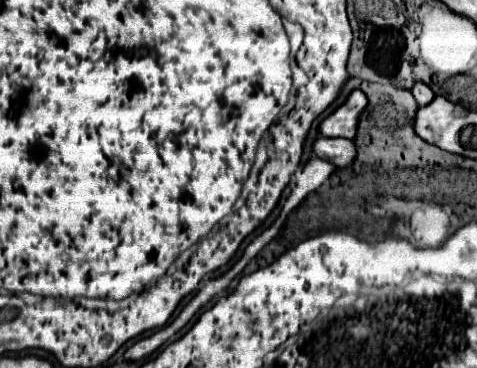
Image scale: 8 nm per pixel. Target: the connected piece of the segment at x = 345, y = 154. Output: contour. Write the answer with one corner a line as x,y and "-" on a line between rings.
318,137
312,145
312,151
316,157
330,161
336,167
346,167
354,155
354,143
350,139
330,139
330,137

